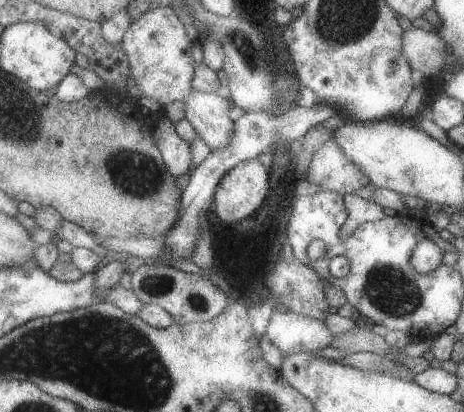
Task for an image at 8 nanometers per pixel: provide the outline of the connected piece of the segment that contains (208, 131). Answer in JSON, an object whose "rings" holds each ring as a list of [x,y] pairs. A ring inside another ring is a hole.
{"rings":[[[192,89],[183,101],[186,103],[187,121],[211,151],[224,150],[232,145],[238,112],[229,97]]]}

